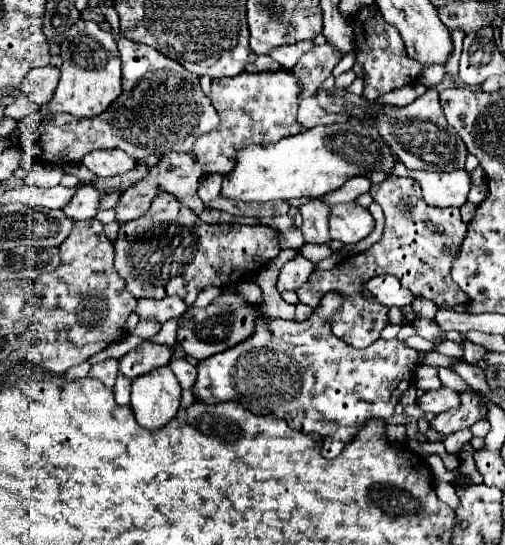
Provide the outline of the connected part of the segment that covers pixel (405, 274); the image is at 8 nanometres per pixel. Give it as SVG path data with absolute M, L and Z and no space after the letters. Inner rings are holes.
M389 177L387 181L373 185L371 195L375 203L383 207L385 213L385 231L381 239L365 249L359 255L353 255L351 261L345 259L335 269L315 269L307 283L303 283L297 289L299 301L309 305L311 309L317 309L321 303L321 297L329 291L341 293L343 303L339 305L339 311L331 317L331 329L333 333L349 343L355 349L365 349L371 343L375 343L381 337L381 331L385 325L377 323L365 323L365 307L353 305L353 297L359 295L361 287L369 277L375 277L379 273L395 275L405 289L409 289L415 297L431 299L437 307L453 309L455 307L455 295L459 287L451 279L451 263L457 257L457 251L461 247L461 239L465 237L467 225L461 221L459 208L437 208L427 205L421 197L421 187L413 179L401 179L401 177ZM443 249L449 251L443 251ZM351 269L351 271L341 271Z

